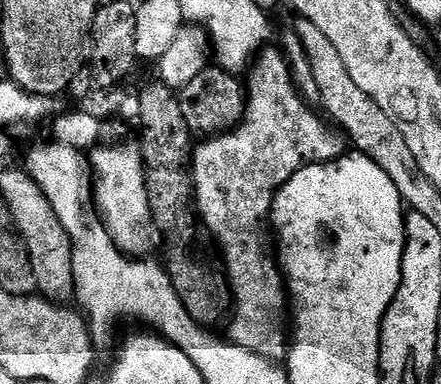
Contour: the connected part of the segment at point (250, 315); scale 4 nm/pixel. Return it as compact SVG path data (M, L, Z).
M264 48L254 58L246 74L247 110L243 112L242 121L231 132L200 140L194 146L191 177L195 180L195 208L198 220L202 228L206 232L208 229L212 239L219 244L219 249L223 252L223 265L227 268L225 277L229 282L233 302L229 313L229 340L231 344L240 345L245 351L251 351L253 355L259 355L266 361L283 363L286 362L289 352L289 294L285 288L281 266L273 252L272 242L271 245L267 242L271 204L275 201L275 192L289 178L297 175L297 171L310 165L336 161L344 156L345 137L318 112L315 114L311 110L314 108L301 96L295 80L291 77L291 66L288 65L287 58L278 48L271 48Z

